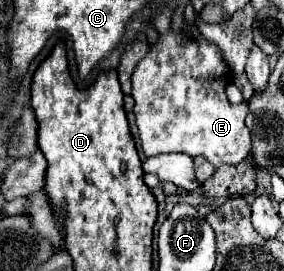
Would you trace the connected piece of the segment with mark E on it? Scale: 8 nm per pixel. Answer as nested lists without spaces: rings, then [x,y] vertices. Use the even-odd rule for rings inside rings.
[[[168,33],[162,35],[156,45],[150,47],[150,53],[138,63],[132,75],[132,97],[136,101],[134,115],[140,131],[142,151],[146,157],[160,153],[188,153],[194,157],[204,157],[216,169],[222,165],[238,165],[252,155],[252,139],[246,127],[248,103],[232,105],[224,93],[226,83],[230,81],[230,71],[222,59],[222,53],[208,43],[204,37],[190,41],[184,35]]]

